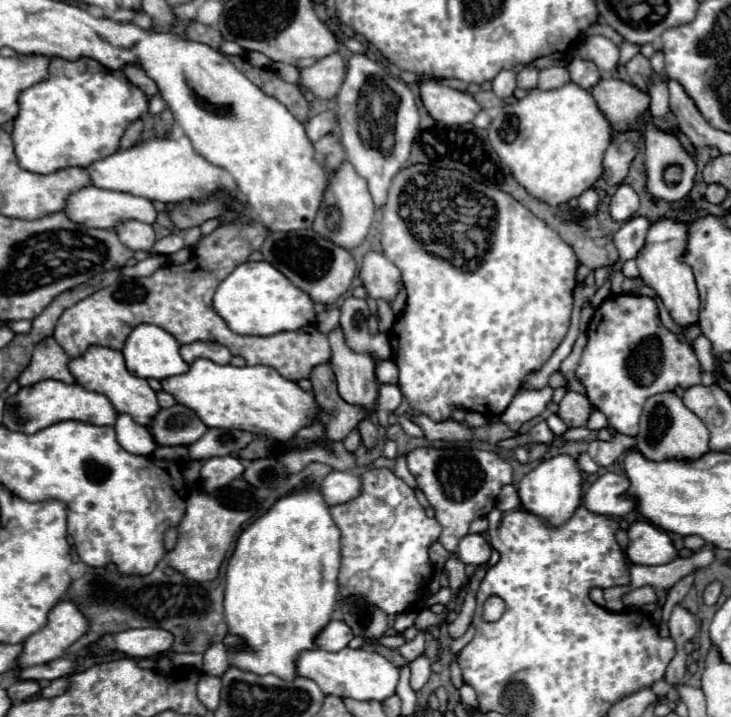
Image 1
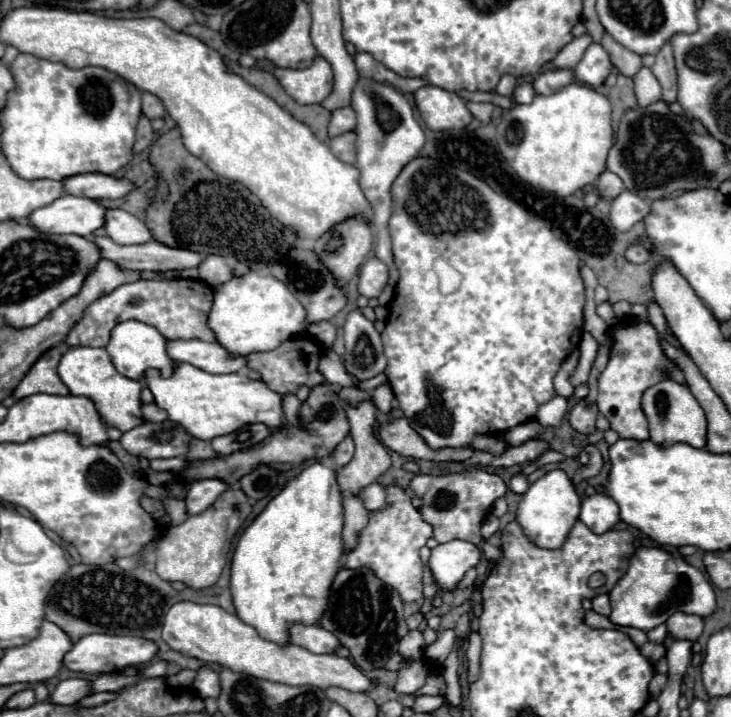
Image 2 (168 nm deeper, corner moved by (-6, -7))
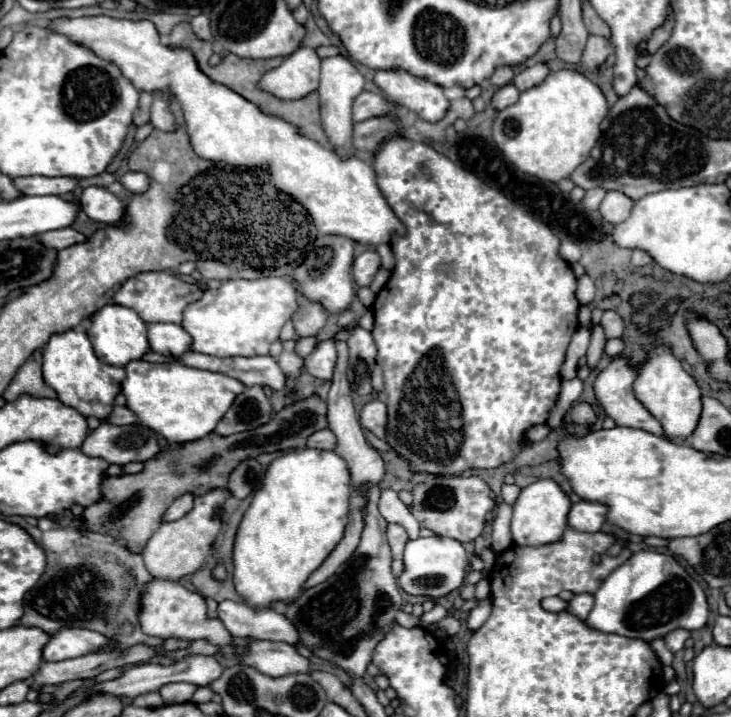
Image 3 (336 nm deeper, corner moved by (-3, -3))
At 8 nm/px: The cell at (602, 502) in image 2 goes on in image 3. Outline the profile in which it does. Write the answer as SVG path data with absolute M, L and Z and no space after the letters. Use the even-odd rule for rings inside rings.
M579 501L571 507L569 515L567 515L567 523L569 527L577 529L577 531L589 531L595 533L601 529L603 521L607 515L607 507L601 503L589 503L589 501Z

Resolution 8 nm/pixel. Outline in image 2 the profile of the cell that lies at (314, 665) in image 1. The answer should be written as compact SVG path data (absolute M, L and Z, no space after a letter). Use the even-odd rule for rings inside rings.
M190 601L176 603L164 617L162 627L164 641L186 657L196 657L206 663L218 663L232 671L240 671L258 679L284 683L284 685L312 685L318 689L340 687L352 693L368 693L376 683L366 677L366 673L356 667L350 659L338 655L316 655L298 645L280 647L262 639L254 627L242 623L236 615L226 613L216 605L198 605Z

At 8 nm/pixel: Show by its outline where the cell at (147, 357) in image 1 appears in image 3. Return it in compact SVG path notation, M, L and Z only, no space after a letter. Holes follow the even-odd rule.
M103 305L101 309L97 309L91 317L89 317L89 327L87 327L87 335L93 343L93 351L95 355L109 365L117 365L117 367L125 367L125 363L141 359L145 355L145 351L149 351L149 343L147 343L147 325L145 321L129 307L123 305Z

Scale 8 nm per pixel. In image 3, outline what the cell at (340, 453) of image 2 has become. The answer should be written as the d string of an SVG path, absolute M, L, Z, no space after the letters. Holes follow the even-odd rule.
M329 429L315 431L307 437L307 445L315 447L315 449L335 449L333 447L333 433Z

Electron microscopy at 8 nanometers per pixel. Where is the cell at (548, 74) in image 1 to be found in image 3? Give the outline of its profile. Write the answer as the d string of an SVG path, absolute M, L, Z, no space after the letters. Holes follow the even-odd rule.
M537 63L533 67L527 67L525 71L521 71L515 79L513 79L513 85L519 89L519 91L525 91L529 87L535 87L537 83L541 83L541 79L545 79L545 75L549 75L549 69L545 63Z

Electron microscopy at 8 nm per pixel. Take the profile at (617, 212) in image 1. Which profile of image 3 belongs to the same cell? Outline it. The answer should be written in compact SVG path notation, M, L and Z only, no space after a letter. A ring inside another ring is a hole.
M609 191L605 199L599 205L599 213L609 223L621 223L629 217L629 211L633 207L633 201L627 195L621 195L621 191Z

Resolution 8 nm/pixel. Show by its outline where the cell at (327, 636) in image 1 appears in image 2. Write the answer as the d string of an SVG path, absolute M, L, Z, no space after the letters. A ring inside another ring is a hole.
M320 625L292 627L292 643L300 645L312 653L334 653L336 649L342 647L340 639L332 631L328 631Z

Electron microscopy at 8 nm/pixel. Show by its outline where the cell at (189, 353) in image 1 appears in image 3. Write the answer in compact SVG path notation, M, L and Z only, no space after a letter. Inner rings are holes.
M149 323L147 325L149 347L161 355L183 355L189 351L189 333L181 325L173 323Z

